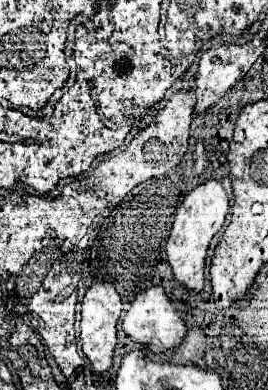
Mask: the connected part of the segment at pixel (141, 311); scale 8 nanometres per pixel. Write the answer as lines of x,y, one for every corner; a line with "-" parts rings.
151,286
151,288
139,292
135,296
135,300
131,302
131,308
127,310
127,314
123,318
123,330
127,336
131,336
135,342
141,342
145,348
149,348
153,352
163,352
163,350
179,346
183,342
187,326
181,320
181,316
177,314
177,310
173,308
163,286

